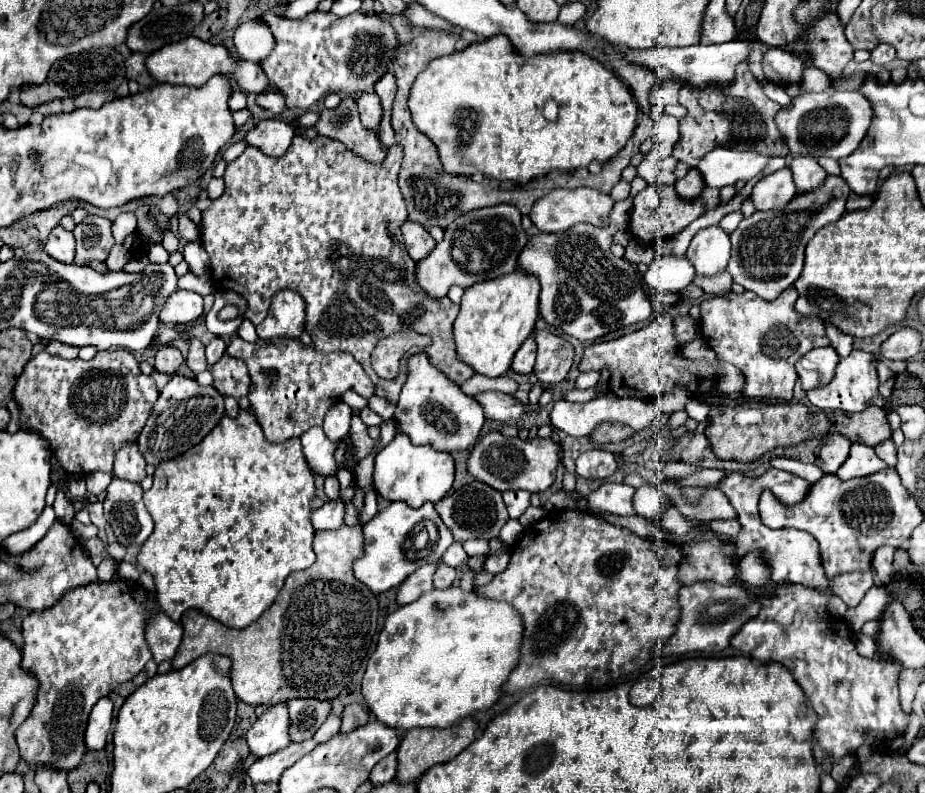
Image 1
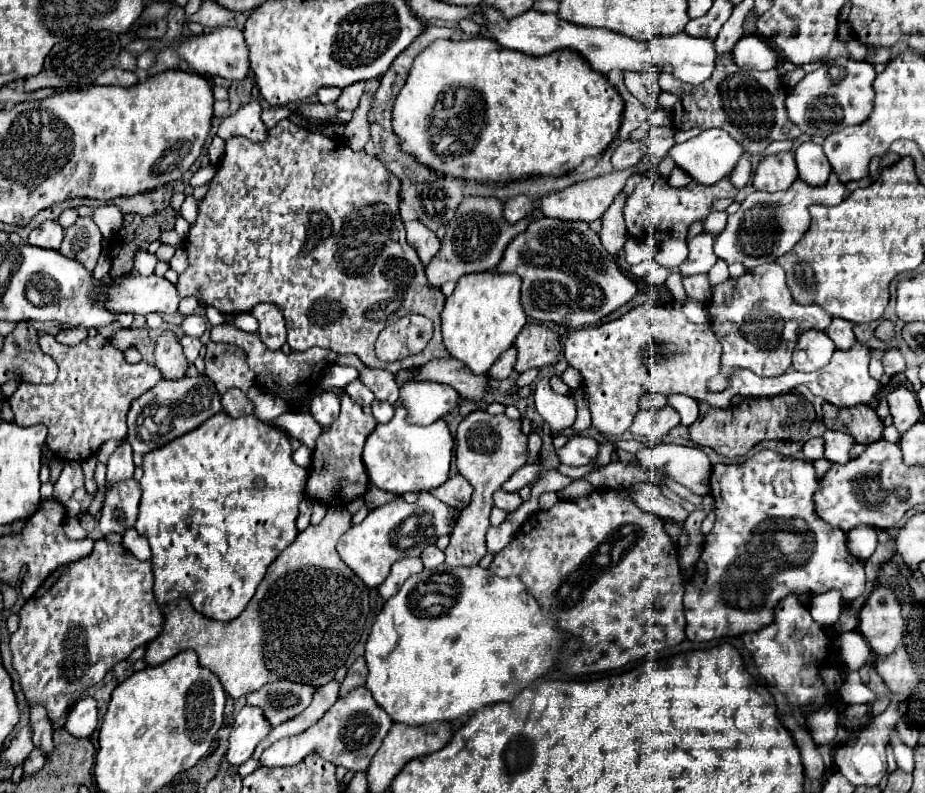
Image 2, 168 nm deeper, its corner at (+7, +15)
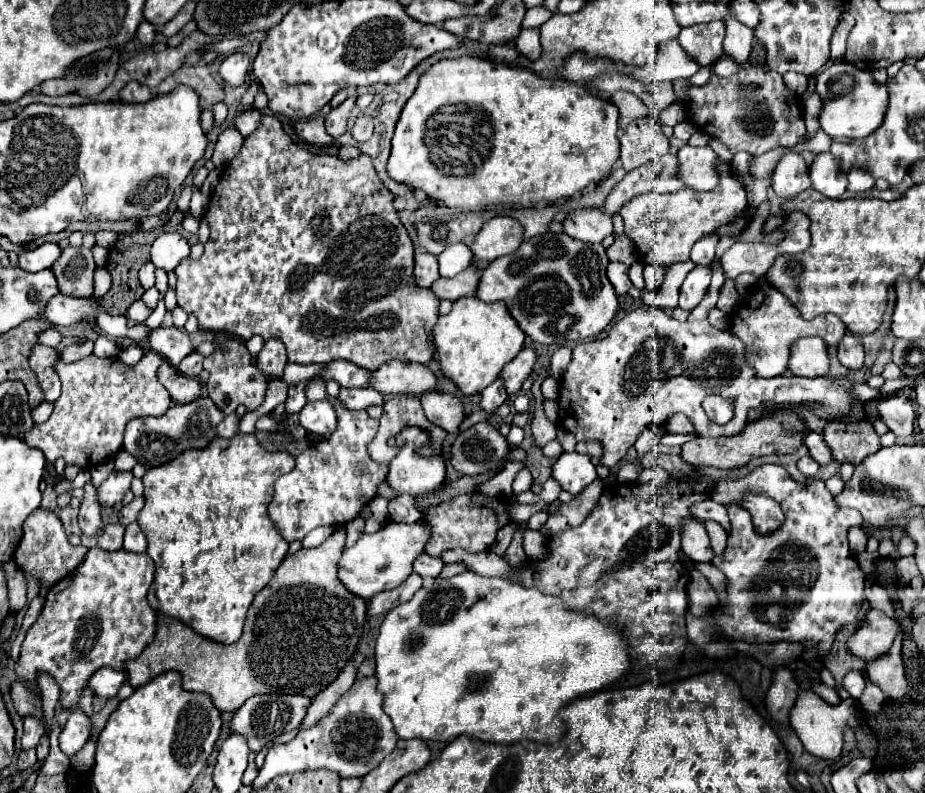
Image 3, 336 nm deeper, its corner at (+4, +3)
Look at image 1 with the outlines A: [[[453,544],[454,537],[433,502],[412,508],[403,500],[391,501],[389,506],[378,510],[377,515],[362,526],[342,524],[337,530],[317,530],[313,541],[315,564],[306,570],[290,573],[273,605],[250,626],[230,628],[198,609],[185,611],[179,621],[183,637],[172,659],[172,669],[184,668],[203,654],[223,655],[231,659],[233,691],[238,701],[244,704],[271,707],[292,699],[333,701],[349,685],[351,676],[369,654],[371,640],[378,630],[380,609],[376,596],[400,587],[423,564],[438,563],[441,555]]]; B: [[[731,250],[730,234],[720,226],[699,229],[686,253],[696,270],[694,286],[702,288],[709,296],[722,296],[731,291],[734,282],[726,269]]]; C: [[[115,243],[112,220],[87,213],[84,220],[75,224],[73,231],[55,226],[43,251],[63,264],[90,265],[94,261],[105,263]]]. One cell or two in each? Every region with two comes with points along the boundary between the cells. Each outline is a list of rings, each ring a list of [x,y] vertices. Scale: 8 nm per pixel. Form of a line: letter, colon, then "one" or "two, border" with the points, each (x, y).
A: two, border (362, 526), (363, 554), (351, 565), (351, 570), (353, 575), (376, 595)
B: two, border (725, 269), (719, 270), (712, 275), (696, 275)
C: two, border (72, 231), (71, 233), (75, 240), (74, 262)

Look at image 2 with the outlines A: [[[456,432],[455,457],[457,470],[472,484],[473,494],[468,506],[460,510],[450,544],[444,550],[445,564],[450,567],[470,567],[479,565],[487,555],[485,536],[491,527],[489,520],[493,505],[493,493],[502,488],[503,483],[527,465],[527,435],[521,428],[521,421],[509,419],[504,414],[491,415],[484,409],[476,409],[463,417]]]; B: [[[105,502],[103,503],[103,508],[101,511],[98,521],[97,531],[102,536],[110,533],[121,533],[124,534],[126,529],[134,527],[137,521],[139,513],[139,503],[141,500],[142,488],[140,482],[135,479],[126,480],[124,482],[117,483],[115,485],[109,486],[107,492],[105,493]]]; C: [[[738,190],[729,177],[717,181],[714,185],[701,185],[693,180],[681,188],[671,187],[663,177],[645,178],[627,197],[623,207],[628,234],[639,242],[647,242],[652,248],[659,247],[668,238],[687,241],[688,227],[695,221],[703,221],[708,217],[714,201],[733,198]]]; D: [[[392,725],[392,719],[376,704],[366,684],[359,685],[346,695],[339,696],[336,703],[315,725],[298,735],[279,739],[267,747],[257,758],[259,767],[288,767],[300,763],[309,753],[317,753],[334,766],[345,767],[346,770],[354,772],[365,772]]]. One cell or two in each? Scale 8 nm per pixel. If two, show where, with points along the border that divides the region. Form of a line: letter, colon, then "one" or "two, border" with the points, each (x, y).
A: one
B: one
C: one
D: one

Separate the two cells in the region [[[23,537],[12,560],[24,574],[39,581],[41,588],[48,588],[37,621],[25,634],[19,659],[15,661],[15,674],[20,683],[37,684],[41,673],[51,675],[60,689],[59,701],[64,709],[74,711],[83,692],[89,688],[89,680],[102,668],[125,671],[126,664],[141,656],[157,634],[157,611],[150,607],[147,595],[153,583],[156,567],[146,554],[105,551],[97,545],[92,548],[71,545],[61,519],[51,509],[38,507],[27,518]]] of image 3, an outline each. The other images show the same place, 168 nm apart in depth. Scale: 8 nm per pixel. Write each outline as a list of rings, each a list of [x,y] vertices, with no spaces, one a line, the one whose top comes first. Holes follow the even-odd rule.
[[[38,507],[30,517],[27,518],[23,527],[23,537],[17,546],[12,560],[24,574],[29,574],[39,581],[41,588],[50,588],[62,577],[71,573],[82,565],[89,548],[79,545],[71,545],[65,533],[65,527],[61,519],[51,509]]]
[[[97,545],[89,548],[82,565],[62,577],[48,588],[37,621],[25,634],[19,659],[15,661],[15,674],[20,683],[37,684],[41,673],[51,675],[60,689],[59,701],[64,709],[74,711],[83,692],[89,688],[89,680],[102,668],[125,671],[126,664],[141,656],[157,634],[157,611],[150,607],[147,595],[153,583],[156,567],[146,554],[120,551],[105,551]]]

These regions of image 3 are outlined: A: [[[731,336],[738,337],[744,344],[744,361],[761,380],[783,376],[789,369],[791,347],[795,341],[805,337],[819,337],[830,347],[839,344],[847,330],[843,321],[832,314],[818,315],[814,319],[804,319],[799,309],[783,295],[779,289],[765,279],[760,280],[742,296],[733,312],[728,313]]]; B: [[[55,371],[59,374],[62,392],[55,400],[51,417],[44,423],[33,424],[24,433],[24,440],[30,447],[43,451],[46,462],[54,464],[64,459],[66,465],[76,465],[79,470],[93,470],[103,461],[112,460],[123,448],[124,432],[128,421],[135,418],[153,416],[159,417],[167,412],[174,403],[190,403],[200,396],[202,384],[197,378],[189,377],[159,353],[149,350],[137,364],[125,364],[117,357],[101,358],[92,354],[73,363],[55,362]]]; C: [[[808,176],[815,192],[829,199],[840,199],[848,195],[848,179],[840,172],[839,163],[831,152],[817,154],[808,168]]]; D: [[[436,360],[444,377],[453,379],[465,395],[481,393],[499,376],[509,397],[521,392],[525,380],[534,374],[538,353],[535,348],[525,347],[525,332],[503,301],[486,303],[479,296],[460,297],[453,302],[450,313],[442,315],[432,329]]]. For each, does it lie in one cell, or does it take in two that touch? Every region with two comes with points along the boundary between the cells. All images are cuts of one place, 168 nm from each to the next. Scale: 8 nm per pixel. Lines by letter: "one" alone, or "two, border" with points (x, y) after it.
A: one
B: two, border (163, 359), (158, 366), (157, 376), (172, 401)
C: one
D: two, border (524, 346), (501, 370), (500, 375)

